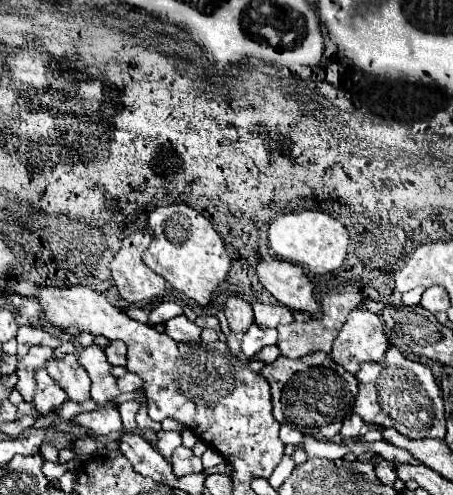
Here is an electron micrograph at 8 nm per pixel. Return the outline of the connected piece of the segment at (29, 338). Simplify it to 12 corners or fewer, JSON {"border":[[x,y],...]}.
{"border":[[32,323],[16,335],[17,359],[32,345],[56,349],[66,339],[80,335],[76,327],[60,327],[62,335],[50,335]]}

